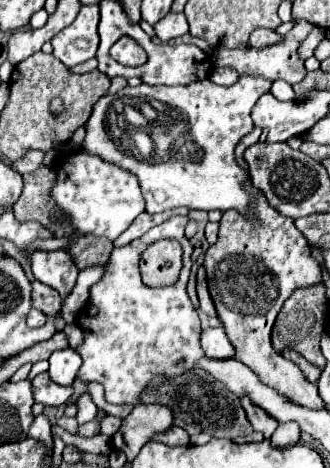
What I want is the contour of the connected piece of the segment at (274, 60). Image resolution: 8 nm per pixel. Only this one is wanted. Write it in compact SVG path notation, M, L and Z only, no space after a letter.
M295 19L294 22L294 28L283 37L283 43L271 45L271 47L265 47L265 49L251 49L251 47L217 49L215 55L213 55L213 63L217 67L223 67L223 65L233 67L233 69L239 71L239 75L261 75L261 77L267 77L272 82L283 79L283 81L287 81L291 85L299 83L307 75L307 69L305 69L304 60L299 57L297 49L299 49L299 42L303 42L314 25L303 19Z

